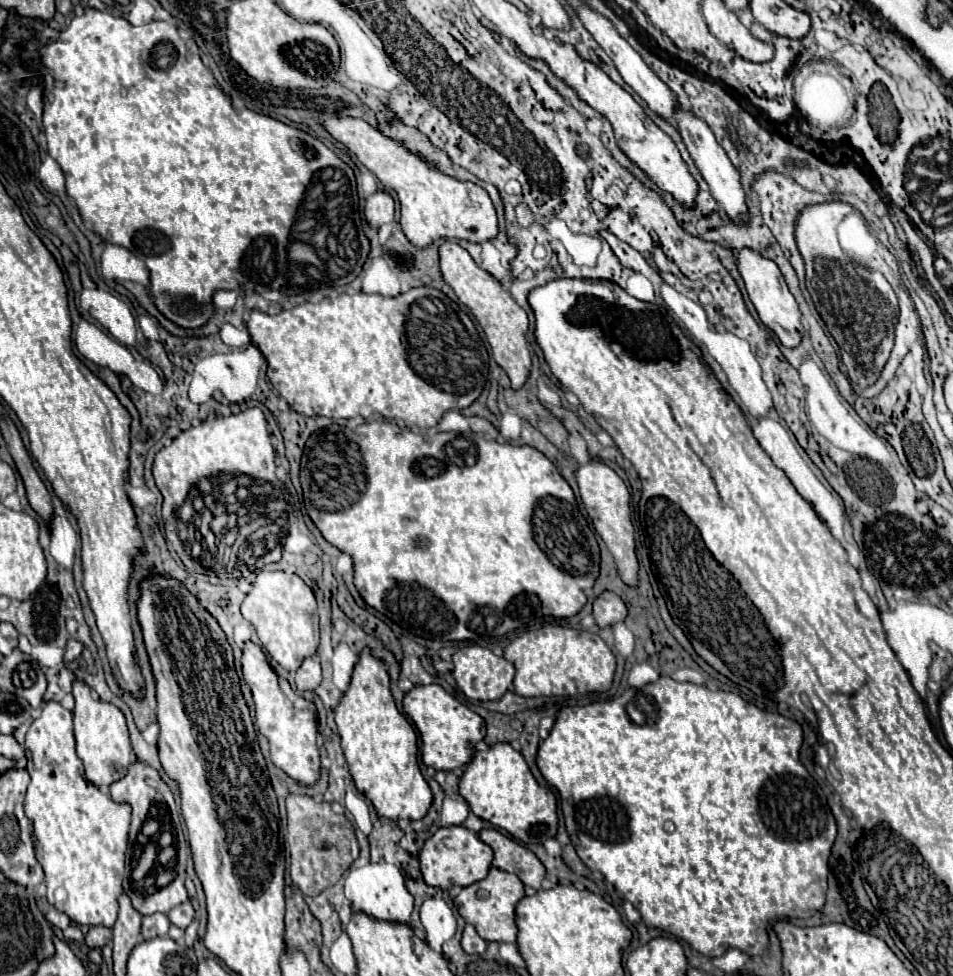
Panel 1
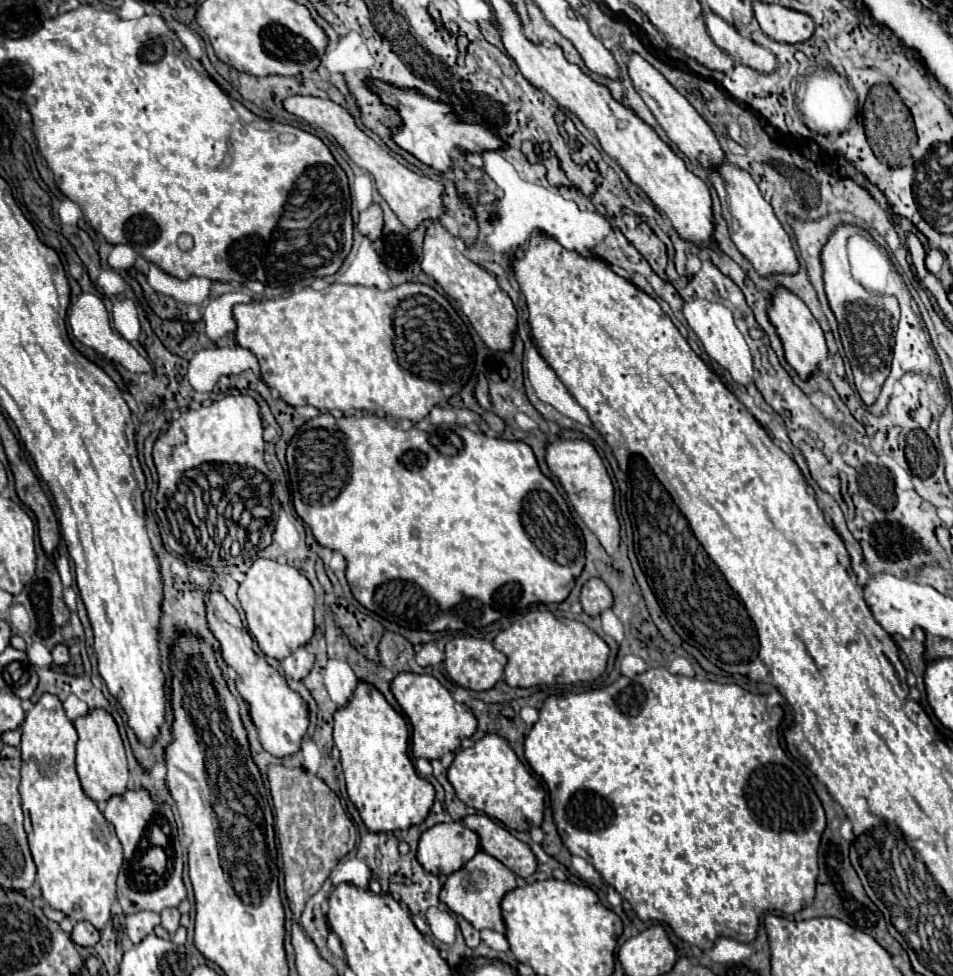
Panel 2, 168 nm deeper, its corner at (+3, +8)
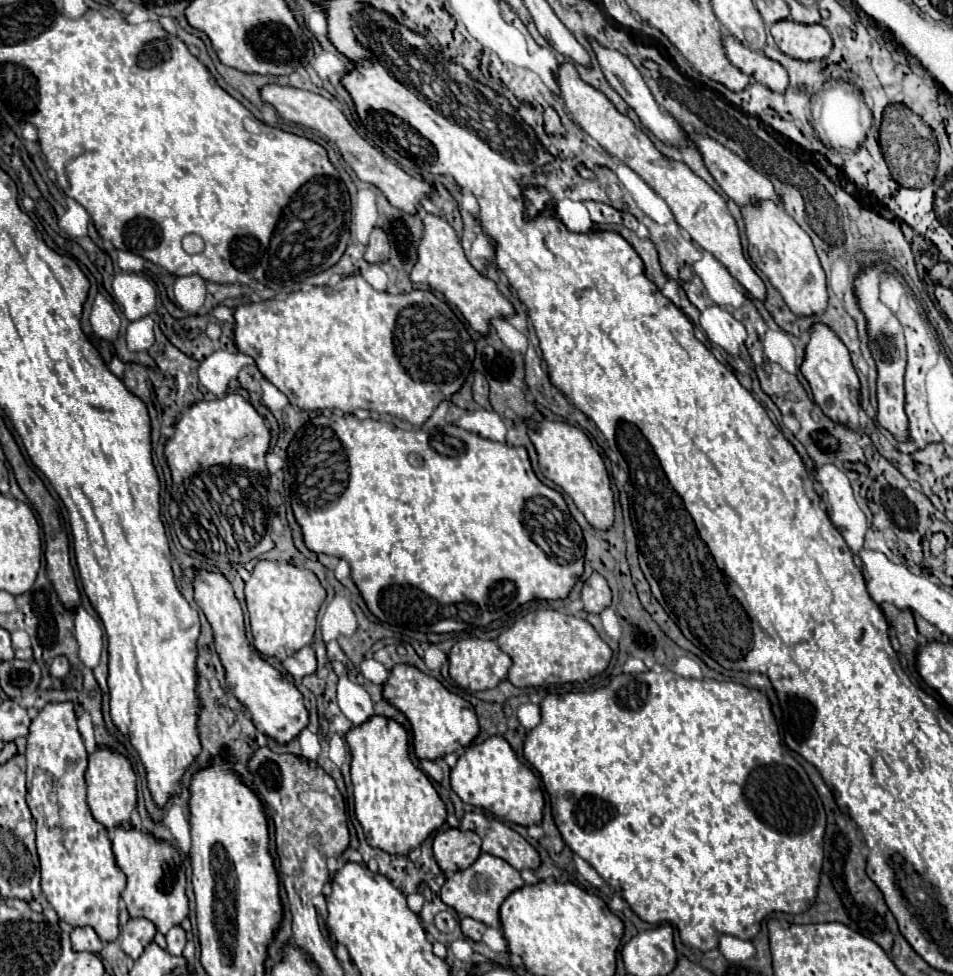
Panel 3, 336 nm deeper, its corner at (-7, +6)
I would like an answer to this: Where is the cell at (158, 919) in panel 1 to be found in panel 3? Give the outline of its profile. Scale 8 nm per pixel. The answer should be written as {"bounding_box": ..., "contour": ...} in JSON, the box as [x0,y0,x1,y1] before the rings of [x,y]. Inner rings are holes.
{"bounding_box":[122,918,156,960],"contour":[[[130,918],[122,928],[122,950],[134,960],[144,952],[144,948],[154,940],[156,926],[146,918]]]}

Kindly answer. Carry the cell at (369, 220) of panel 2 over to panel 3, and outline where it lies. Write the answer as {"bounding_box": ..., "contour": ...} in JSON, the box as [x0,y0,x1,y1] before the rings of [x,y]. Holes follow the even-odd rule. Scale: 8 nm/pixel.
{"bounding_box":[364,228,388,264],"contour":[[[374,228],[372,234],[370,234],[370,242],[368,242],[368,248],[366,248],[366,254],[364,258],[372,264],[380,264],[380,262],[386,262],[388,260],[388,236],[382,228]]]}

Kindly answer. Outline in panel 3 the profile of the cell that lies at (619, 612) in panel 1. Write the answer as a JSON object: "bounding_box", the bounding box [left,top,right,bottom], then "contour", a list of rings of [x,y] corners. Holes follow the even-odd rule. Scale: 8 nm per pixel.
{"bounding_box":[582,574,612,614],"contour":[[[592,574],[582,590],[582,602],[584,610],[592,614],[600,614],[604,608],[612,604],[612,590],[608,588],[608,582],[600,574]]]}

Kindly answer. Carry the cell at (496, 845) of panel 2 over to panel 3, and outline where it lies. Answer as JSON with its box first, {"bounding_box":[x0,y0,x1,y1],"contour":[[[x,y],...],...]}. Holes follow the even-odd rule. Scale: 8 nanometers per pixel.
{"bounding_box":[462,812,538,870],"contour":[[[466,812],[462,818],[462,830],[472,830],[482,838],[482,850],[506,860],[516,870],[538,870],[538,852],[510,826],[484,814]]]}

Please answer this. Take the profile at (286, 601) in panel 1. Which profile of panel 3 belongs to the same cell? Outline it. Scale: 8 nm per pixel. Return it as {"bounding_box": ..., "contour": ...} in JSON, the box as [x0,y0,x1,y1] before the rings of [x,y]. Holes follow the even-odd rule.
{"bounding_box":[246,560,326,658],"contour":[[[260,560],[254,570],[250,580],[246,582],[246,606],[250,614],[250,626],[252,626],[252,636],[254,636],[254,648],[264,654],[264,656],[276,656],[276,658],[286,658],[298,652],[304,646],[310,646],[314,640],[316,632],[316,616],[326,600],[326,590],[320,586],[316,574],[306,568],[296,568],[286,562],[276,562],[276,560]]]}

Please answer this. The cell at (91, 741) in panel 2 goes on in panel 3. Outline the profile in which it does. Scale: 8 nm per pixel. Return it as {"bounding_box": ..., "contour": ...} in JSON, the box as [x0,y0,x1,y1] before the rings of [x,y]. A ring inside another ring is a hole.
{"bounding_box":[86,746,136,830],"contour":[[[96,746],[96,750],[88,756],[86,786],[88,806],[100,824],[104,824],[108,830],[130,824],[130,814],[136,808],[136,774],[126,756],[108,746]]]}

